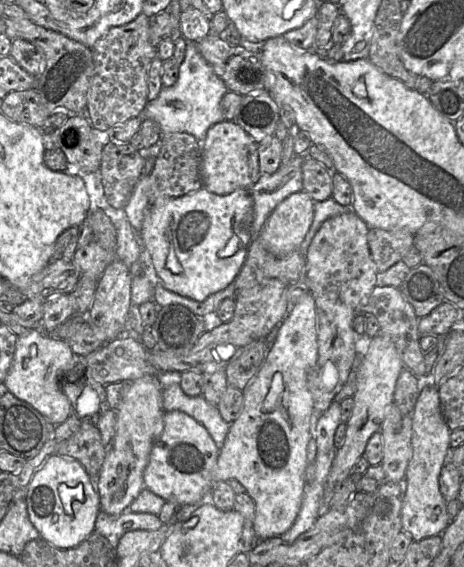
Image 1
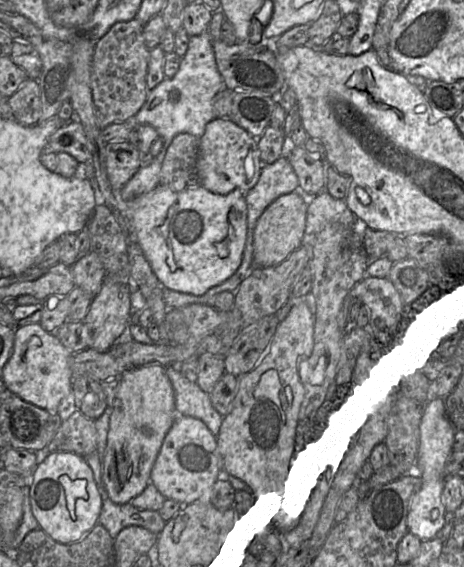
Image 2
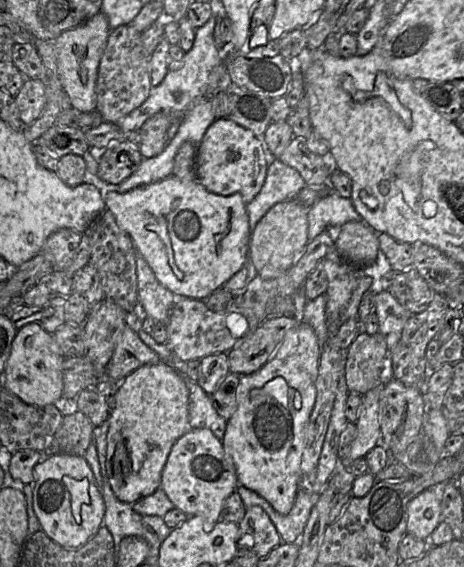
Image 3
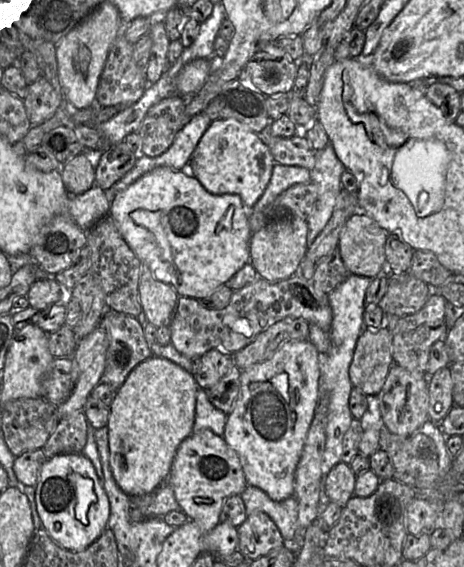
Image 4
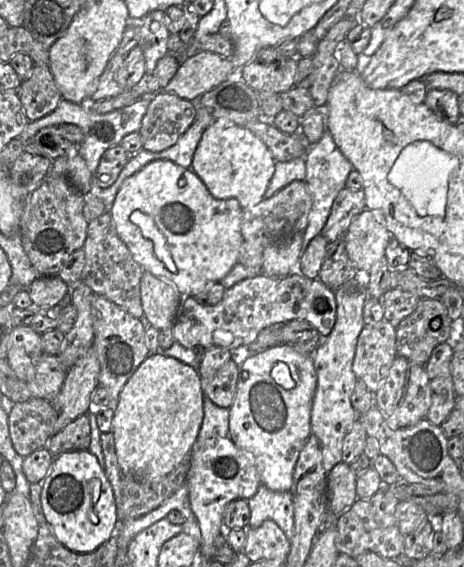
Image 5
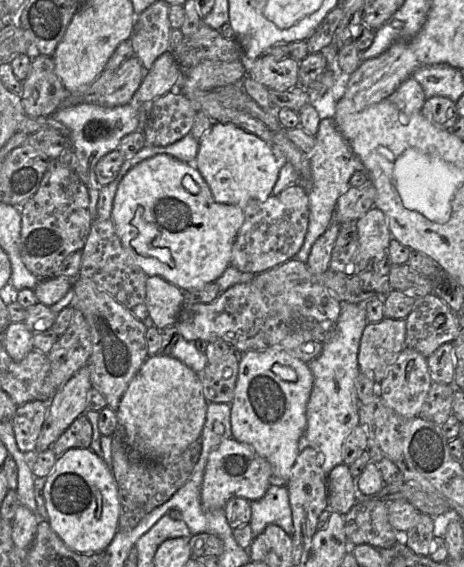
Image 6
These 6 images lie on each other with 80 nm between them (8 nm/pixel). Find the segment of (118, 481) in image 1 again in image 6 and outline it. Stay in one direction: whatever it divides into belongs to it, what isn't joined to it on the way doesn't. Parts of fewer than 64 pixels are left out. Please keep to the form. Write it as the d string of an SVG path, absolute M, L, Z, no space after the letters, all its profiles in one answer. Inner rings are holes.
M171 355L148 356L129 383L116 411L119 428L123 428L128 444L142 460L161 463L176 461L186 448L201 437L207 414L207 405L200 375Z

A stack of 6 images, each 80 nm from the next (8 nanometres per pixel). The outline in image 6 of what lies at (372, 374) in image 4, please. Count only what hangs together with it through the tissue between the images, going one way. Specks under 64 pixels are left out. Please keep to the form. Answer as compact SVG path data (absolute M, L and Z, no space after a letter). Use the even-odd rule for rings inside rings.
M383 318L376 323L368 323L362 333L358 352L360 372L380 384L385 378L389 367L395 362L405 347L406 322L405 319Z

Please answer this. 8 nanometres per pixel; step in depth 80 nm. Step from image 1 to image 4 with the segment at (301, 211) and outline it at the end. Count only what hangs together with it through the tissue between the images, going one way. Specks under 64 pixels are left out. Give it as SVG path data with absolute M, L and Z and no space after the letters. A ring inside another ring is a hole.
M282 215L271 219L263 228L252 234L249 243L250 263L258 277L268 282L286 280L297 274L308 250L308 222L297 216Z

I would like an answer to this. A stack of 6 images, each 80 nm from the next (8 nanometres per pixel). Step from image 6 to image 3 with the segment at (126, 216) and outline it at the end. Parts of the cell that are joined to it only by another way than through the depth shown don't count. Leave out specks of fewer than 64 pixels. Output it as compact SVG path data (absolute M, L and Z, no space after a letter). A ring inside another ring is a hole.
M171 175L159 182L126 193L109 191L104 199L118 226L132 239L156 279L176 297L206 300L239 272L249 261L251 238L247 204L239 193L222 196L208 191L199 181L182 181Z

